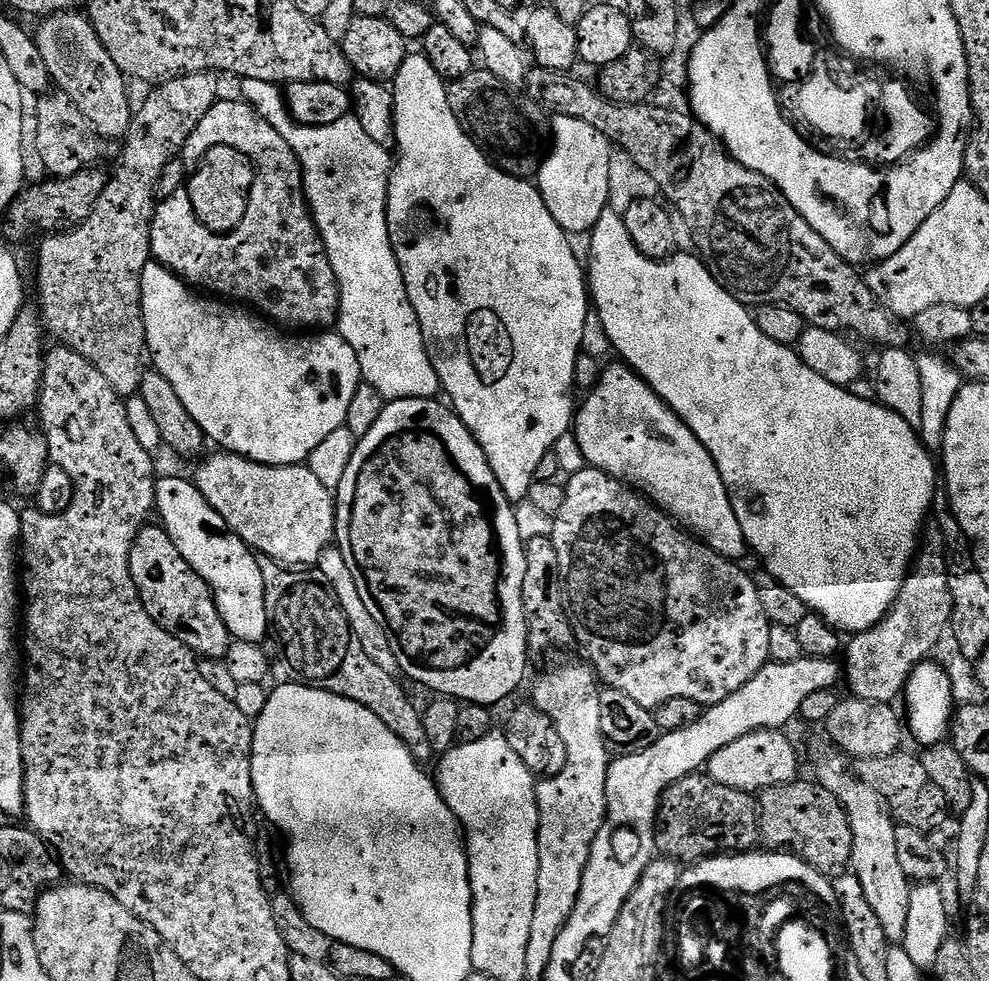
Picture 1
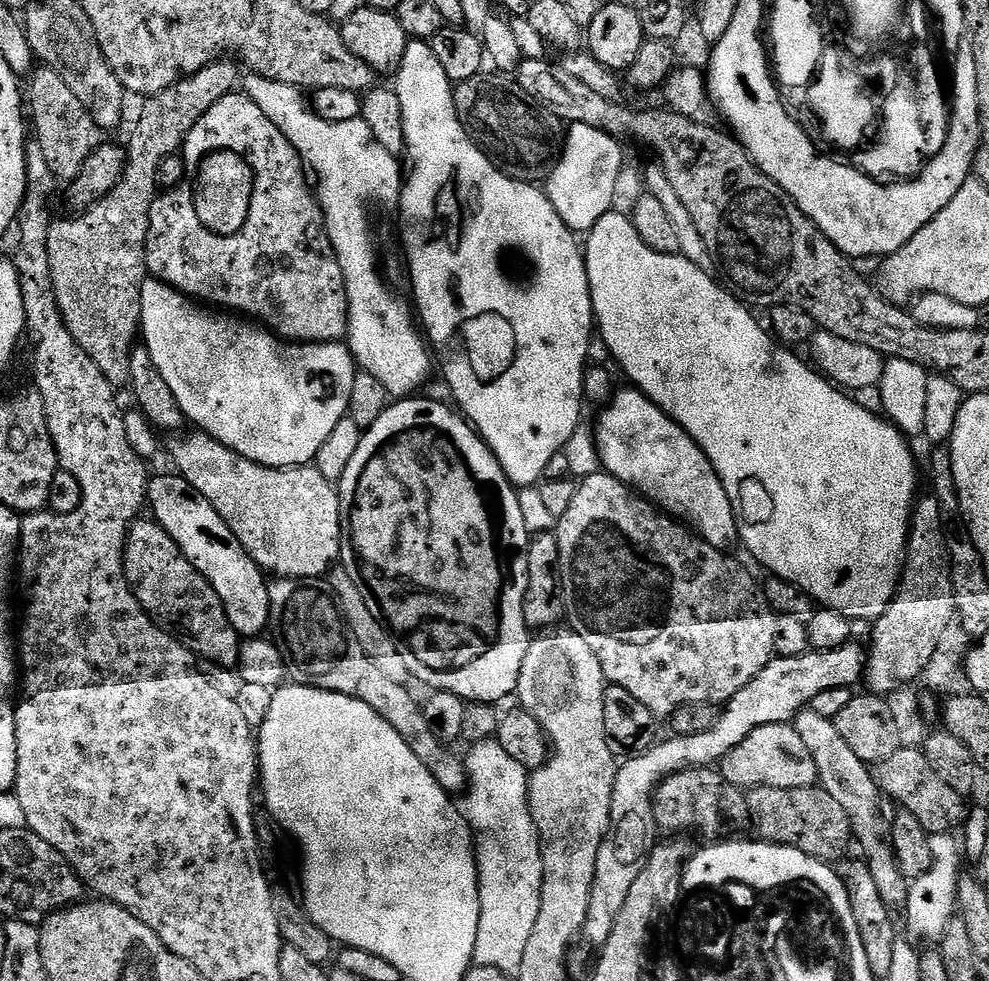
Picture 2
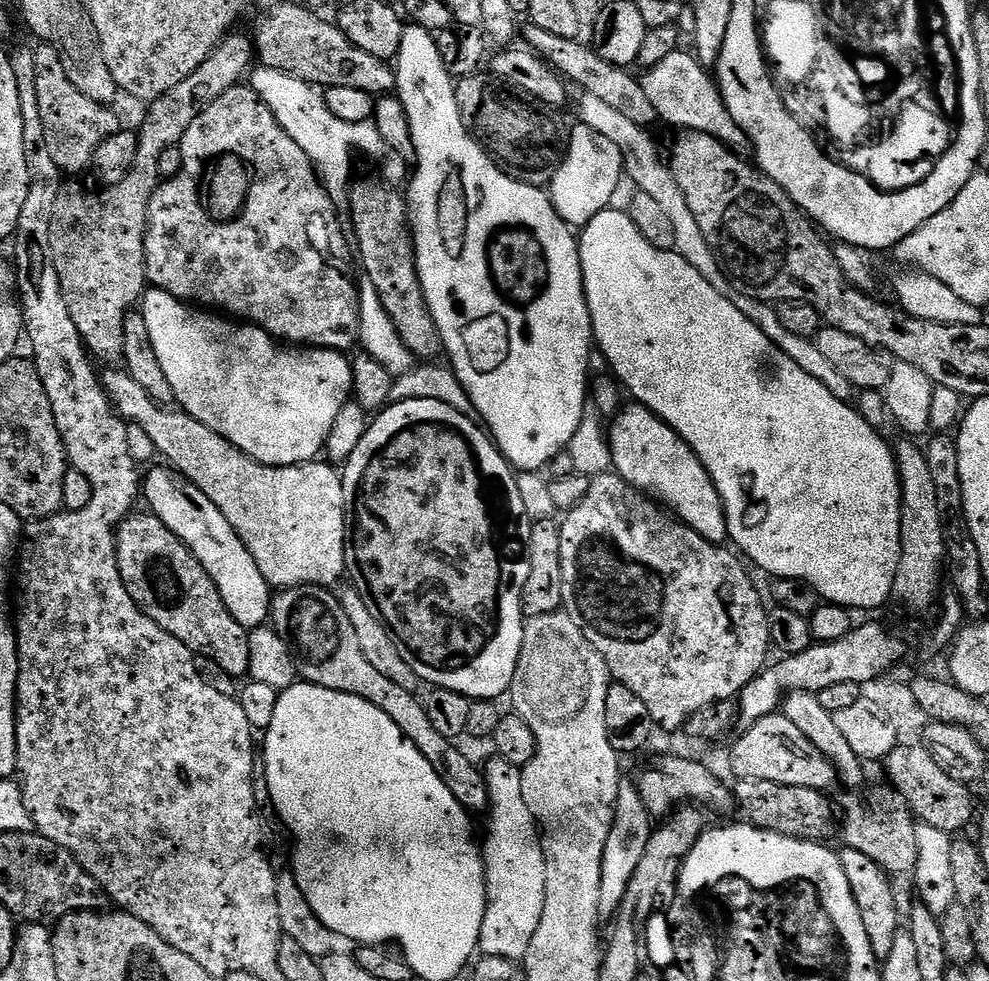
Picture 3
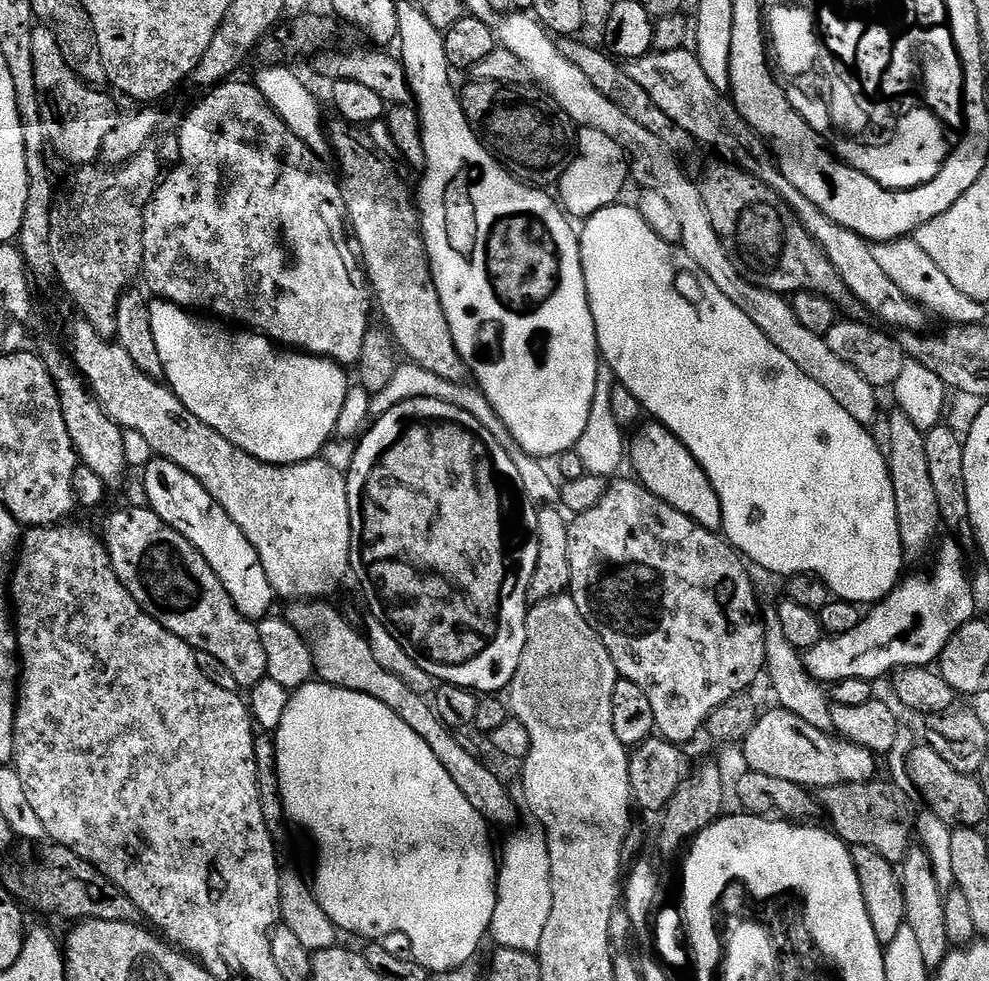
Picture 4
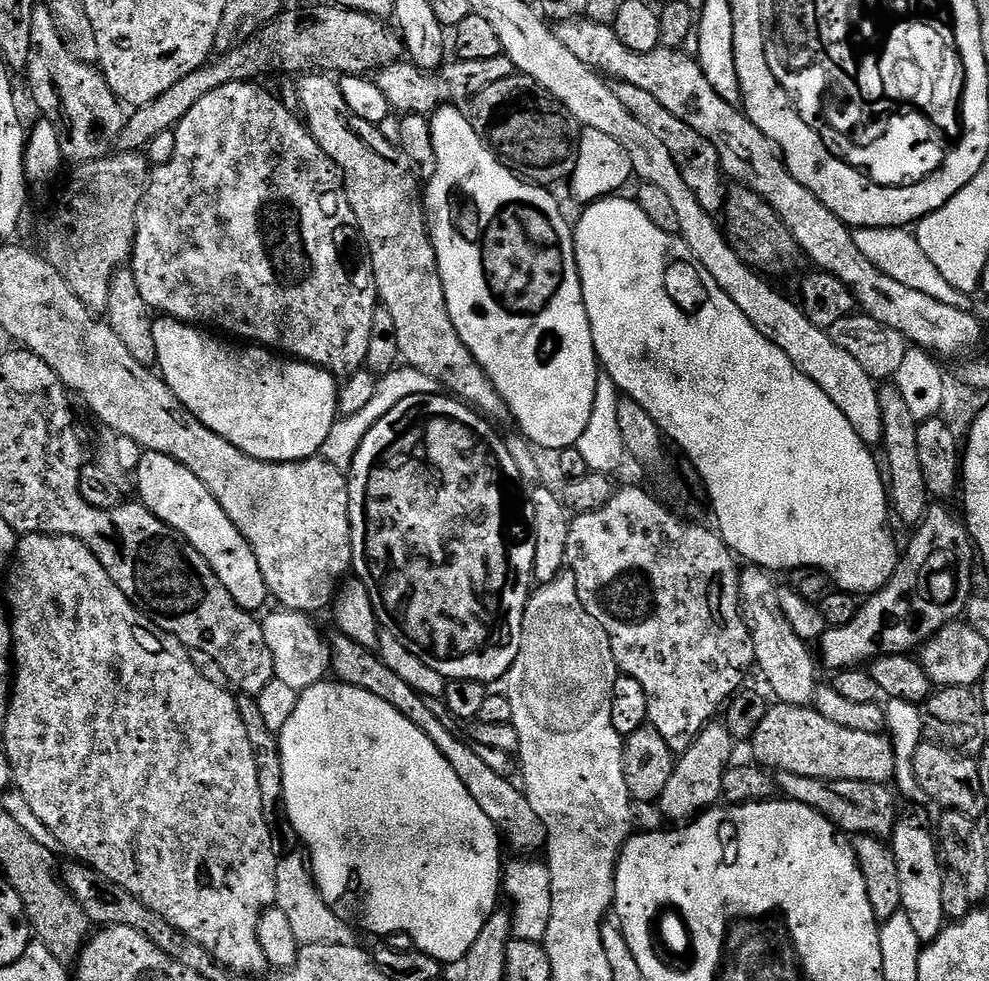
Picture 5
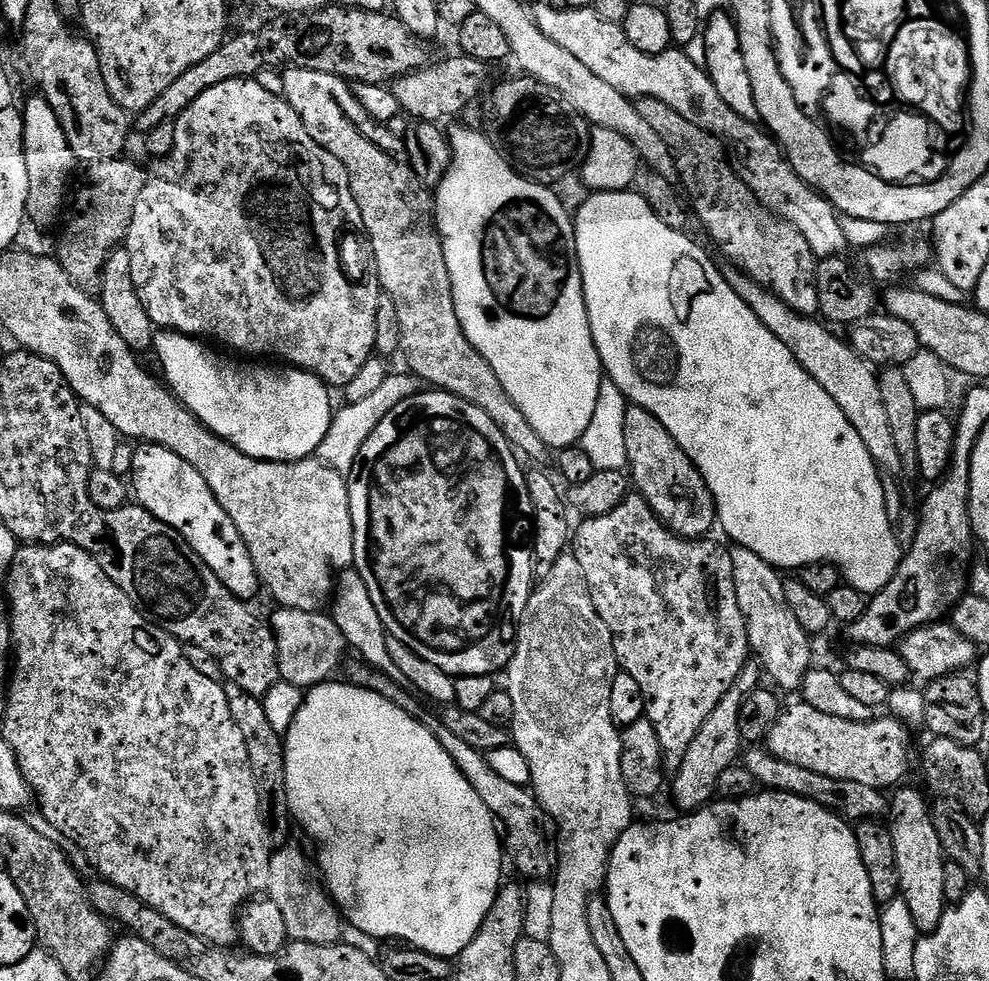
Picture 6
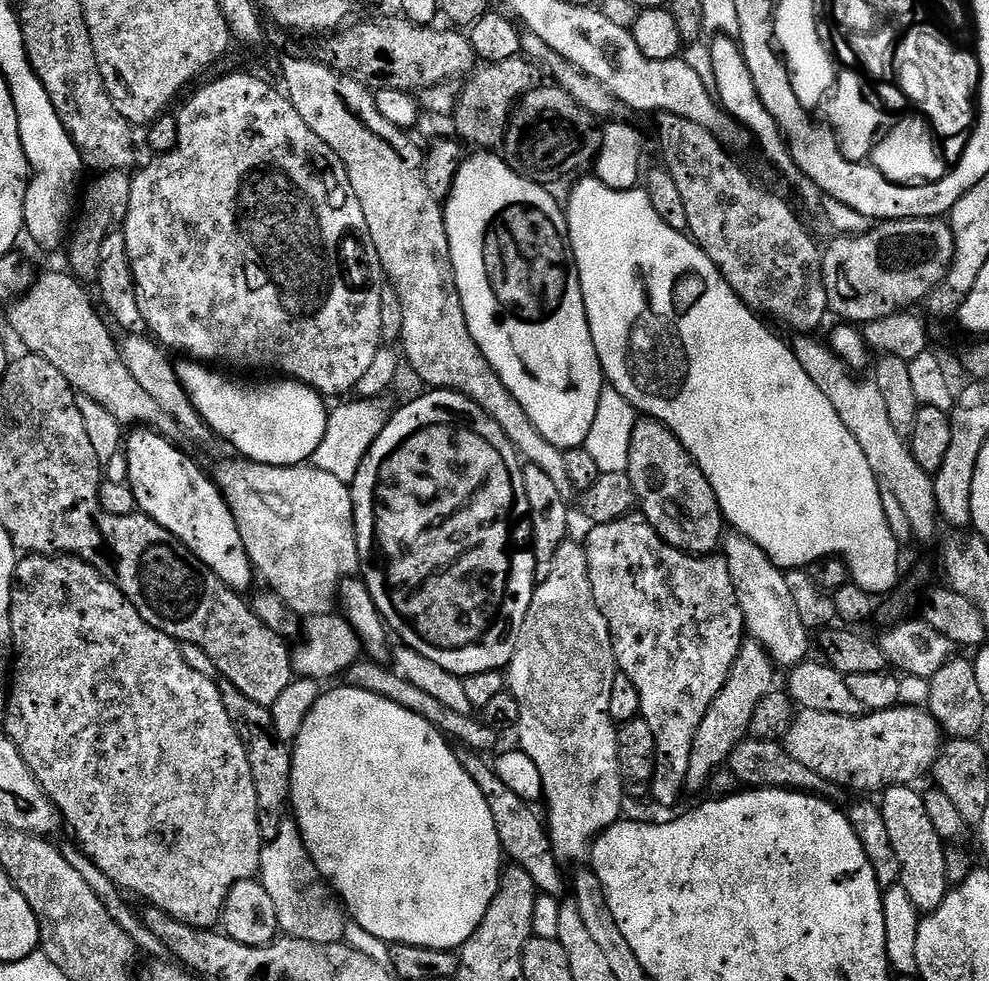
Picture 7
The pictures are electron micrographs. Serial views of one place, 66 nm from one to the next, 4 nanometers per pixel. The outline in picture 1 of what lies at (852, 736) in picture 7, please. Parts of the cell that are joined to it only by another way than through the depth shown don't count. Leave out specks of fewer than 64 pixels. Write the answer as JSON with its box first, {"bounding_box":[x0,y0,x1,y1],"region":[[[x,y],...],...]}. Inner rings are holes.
{"bounding_box":[706,730,801,794],"region":[[[780,730],[751,732],[738,742],[730,742],[714,754],[706,765],[707,775],[714,782],[722,782],[722,786],[730,786],[730,790],[742,790],[759,794],[775,784],[793,784],[801,775],[800,756],[792,745],[792,740]]]}

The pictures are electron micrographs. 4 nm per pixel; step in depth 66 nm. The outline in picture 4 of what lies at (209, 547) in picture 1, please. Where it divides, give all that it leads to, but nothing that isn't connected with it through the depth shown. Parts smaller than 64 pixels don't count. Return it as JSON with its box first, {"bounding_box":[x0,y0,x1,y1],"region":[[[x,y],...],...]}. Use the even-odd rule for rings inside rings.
{"bounding_box":[142,458,277,622],"region":[[[153,458],[143,468],[142,476],[147,507],[159,514],[174,530],[178,530],[178,534],[187,538],[202,554],[202,558],[206,558],[210,570],[218,574],[238,614],[253,622],[265,619],[271,613],[268,611],[277,594],[270,586],[270,578],[266,578],[266,570],[262,570],[254,546],[250,546],[246,534],[234,526],[226,510],[222,510],[222,506],[210,498],[208,491],[193,476],[186,474],[186,470],[174,466],[174,462]]]}

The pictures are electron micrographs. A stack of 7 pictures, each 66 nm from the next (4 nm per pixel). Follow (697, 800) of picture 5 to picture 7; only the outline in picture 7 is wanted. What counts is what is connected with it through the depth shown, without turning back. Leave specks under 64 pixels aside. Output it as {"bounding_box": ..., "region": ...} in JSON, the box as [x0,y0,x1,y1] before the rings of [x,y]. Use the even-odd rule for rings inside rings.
{"bounding_box":[685,639,778,793],"region":[[[745,639],[744,645],[738,650],[738,658],[734,658],[734,666],[730,670],[730,678],[726,678],[726,686],[722,686],[718,698],[714,698],[710,710],[706,710],[706,718],[702,718],[702,726],[698,726],[698,734],[694,734],[694,746],[690,746],[690,768],[686,770],[685,780],[689,793],[696,792],[699,788],[707,789],[711,776],[727,765],[729,754],[749,735],[748,727],[758,702],[774,690],[775,684],[772,683],[775,682],[776,675],[778,669],[768,657],[768,651],[757,640]]]}

